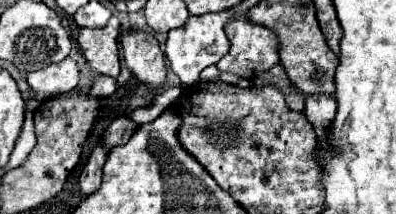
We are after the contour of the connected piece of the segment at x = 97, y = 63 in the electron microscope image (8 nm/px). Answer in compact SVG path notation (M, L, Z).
M113 16L109 24L101 30L79 28L77 42L89 66L97 74L105 74L113 78L119 76L119 48L117 48L119 30L121 30L121 22L117 16Z

